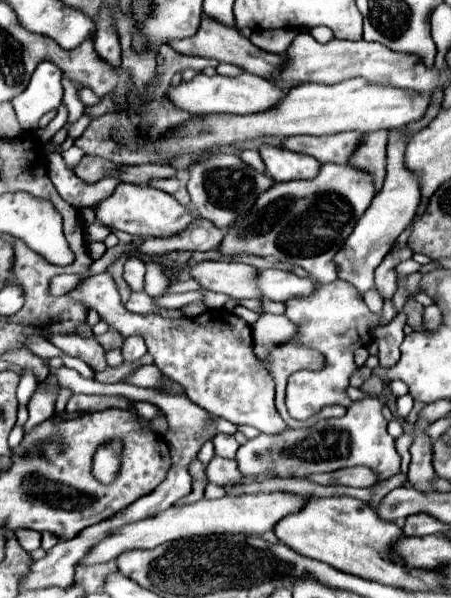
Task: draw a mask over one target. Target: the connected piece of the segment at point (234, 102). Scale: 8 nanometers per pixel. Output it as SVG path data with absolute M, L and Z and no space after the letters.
M242 72L240 76L226 78L226 76L206 76L198 74L190 82L182 82L174 90L168 92L168 98L182 110L188 110L192 114L256 114L256 112L266 112L274 108L282 98L286 90L276 86L274 82Z

